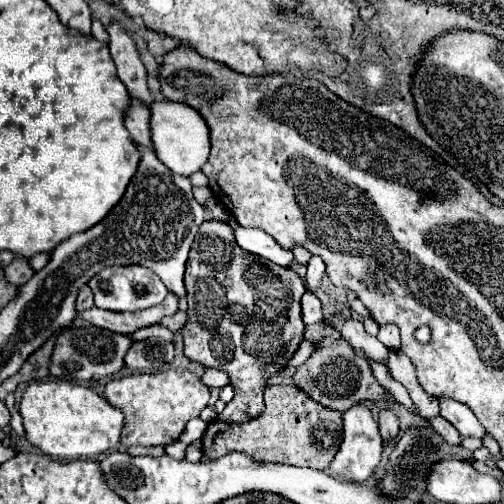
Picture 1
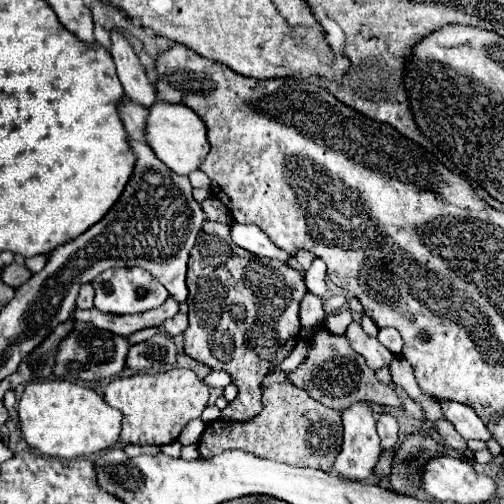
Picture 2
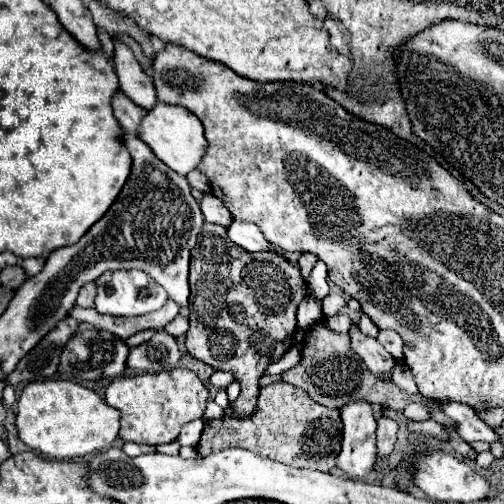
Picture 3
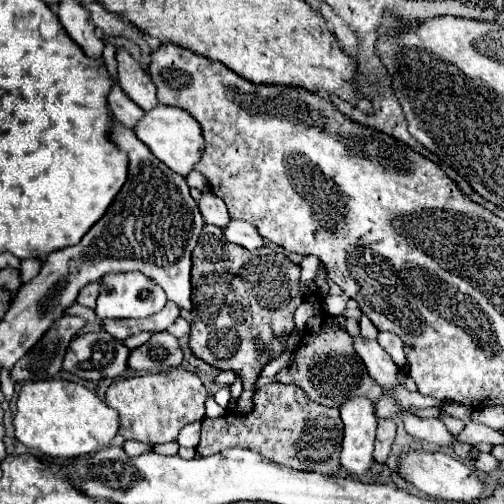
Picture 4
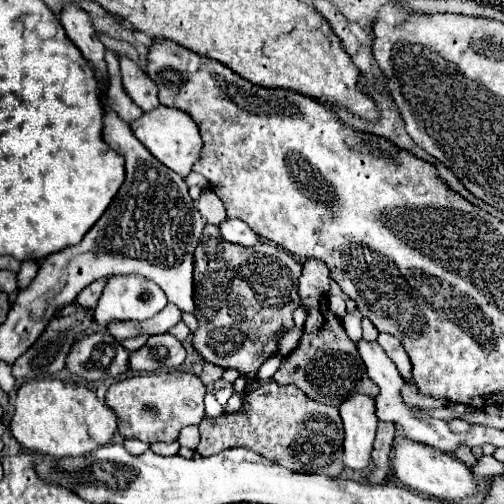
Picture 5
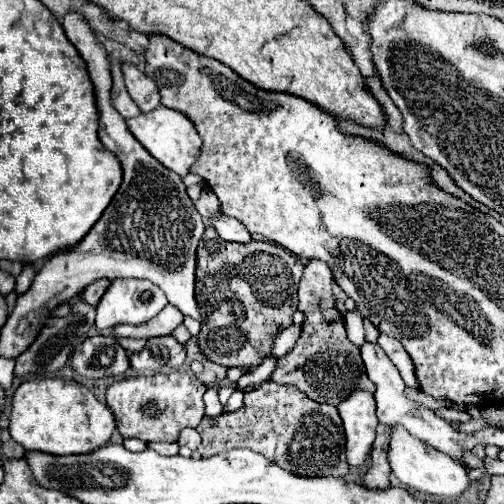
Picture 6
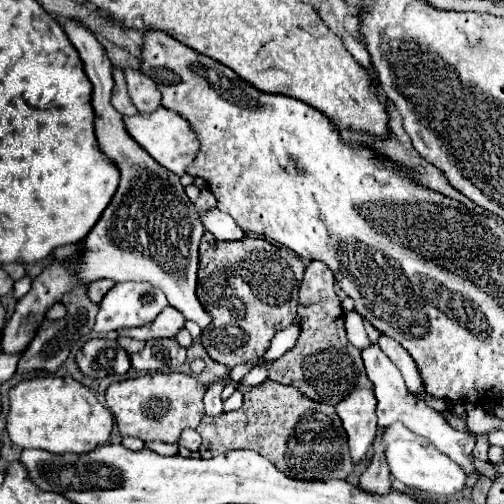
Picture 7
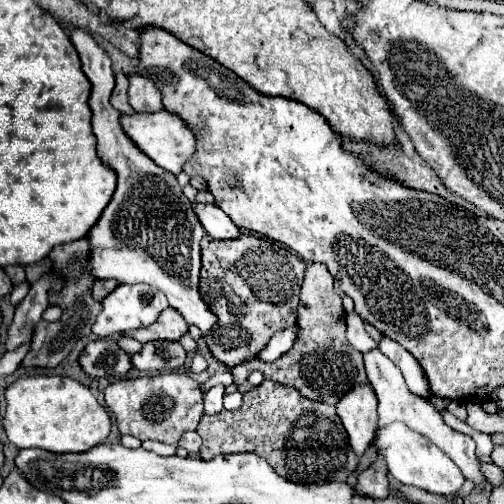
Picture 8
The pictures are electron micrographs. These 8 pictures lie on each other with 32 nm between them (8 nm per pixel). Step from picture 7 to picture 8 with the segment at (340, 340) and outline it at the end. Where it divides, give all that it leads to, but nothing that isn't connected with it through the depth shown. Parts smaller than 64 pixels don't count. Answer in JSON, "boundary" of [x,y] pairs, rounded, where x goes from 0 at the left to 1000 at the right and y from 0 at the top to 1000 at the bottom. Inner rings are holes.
{"boundary":[[[611,524],[607,532],[591,607],[591,671],[583,687],[540,722],[496,714],[464,726],[464,762],[484,762],[504,734],[516,734],[524,750],[587,770],[611,794],[643,802],[667,802],[694,770],[730,758],[718,702],[687,675],[687,619],[675,587],[663,579],[663,552],[643,524]]]}

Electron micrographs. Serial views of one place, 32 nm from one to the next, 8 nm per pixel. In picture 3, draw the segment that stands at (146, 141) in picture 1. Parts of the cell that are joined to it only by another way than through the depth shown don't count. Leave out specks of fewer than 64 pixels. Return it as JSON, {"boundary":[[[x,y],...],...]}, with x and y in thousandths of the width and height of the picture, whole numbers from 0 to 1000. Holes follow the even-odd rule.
{"boundary":[[[238,179],[230,183],[230,190],[222,190],[222,214],[226,214],[226,230],[238,242],[238,250],[262,266],[274,266],[274,250],[290,218],[278,214],[274,206],[262,206],[262,198],[254,198]]]}

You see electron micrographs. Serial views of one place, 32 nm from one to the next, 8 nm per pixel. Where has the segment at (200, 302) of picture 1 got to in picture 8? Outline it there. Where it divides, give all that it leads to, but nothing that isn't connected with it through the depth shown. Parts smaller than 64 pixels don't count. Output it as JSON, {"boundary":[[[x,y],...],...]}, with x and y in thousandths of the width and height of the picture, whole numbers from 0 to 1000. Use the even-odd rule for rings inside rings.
{"boundary":[[[480,464],[468,476],[425,476],[417,468],[401,472],[401,536],[397,536],[397,583],[405,599],[413,599],[417,615],[429,619],[433,643],[405,671],[421,706],[444,718],[448,726],[472,726],[476,718],[500,714],[532,675],[563,651],[579,651],[587,643],[587,611],[591,611],[591,579],[603,552],[607,524],[595,516],[579,492],[563,492],[563,484],[548,484],[532,472],[516,472],[504,464]]]}

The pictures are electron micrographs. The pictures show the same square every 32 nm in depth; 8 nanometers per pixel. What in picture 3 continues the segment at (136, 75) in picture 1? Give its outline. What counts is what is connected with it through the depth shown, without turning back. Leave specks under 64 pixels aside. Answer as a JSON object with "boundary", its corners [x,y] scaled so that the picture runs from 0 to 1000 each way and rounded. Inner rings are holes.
{"boundary":[[[226,79],[226,127],[230,127],[230,147],[238,159],[238,179],[274,210],[286,218],[302,218],[310,198],[310,179],[302,167],[302,155],[286,147],[278,135],[274,119],[258,103],[258,95],[234,79]]]}

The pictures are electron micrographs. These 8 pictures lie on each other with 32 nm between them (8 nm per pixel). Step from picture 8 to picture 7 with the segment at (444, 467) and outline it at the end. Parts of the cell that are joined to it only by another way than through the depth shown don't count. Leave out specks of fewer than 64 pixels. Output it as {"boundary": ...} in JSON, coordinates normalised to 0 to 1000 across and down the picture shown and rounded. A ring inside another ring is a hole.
{"boundary":[[[802,841],[766,845],[758,853],[758,881],[762,881],[762,901],[766,901],[778,944],[794,952],[798,960],[806,960],[810,968],[821,968],[869,988],[893,988],[921,972],[925,940],[917,937],[917,929],[901,913],[893,913],[885,901],[877,901],[857,877],[802,849]]]}

